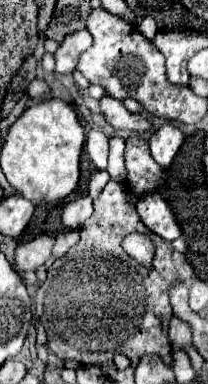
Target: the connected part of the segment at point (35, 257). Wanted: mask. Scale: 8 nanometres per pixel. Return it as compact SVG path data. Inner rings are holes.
M40 234L34 240L20 244L16 248L16 268L26 272L26 270L36 270L38 266L42 266L52 256L54 242L56 242L56 236Z

